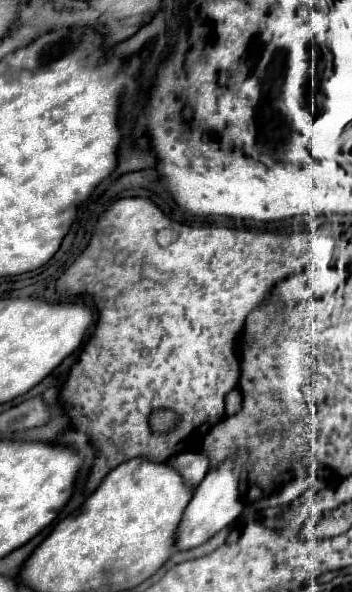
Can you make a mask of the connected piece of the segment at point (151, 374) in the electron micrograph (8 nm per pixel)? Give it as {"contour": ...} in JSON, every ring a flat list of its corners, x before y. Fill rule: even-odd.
{"contour":[[128,197,128,199,118,199,116,203,110,205,110,209,98,219,94,237,90,241,90,245,84,249,84,253,68,267,68,271,58,279,58,291,60,293,90,293,96,301,96,309,98,309,98,323,94,329,92,339,88,341,88,345,84,347,78,363,72,367,62,391,60,391,60,399,62,403,72,411,70,419,72,423,90,435,92,443,98,447,98,457,96,463,90,471,88,483,86,483,86,493,90,495,92,491,98,489,98,485,102,483,102,479,120,463,134,459,134,457,148,457,152,461,166,461,178,453,184,451,198,451,200,441,204,439,204,433,208,433,218,421,224,419,224,399,226,395,236,389,238,379,240,379,240,335,244,329,244,319,248,317,248,313,258,307,272,291,272,287,294,275,300,273,306,265,308,265,308,237,306,233,272,233,272,231,256,231,256,229,228,229,228,227,214,227,214,225,202,225,202,227,188,227,182,225,178,221,172,221,156,203,152,203,150,199,144,197],[156,409,174,409,180,419,178,419,178,427,170,433,152,433,148,427,148,415]]}

